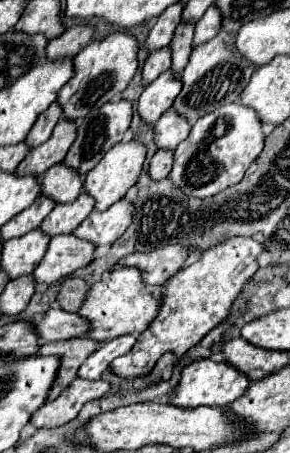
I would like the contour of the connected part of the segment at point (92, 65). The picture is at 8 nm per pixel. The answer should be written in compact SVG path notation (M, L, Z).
M115 31L101 41L91 41L79 55L75 55L75 77L65 83L59 91L59 103L63 107L63 115L71 121L85 117L91 109L99 109L117 97L137 73L139 43L127 31Z

